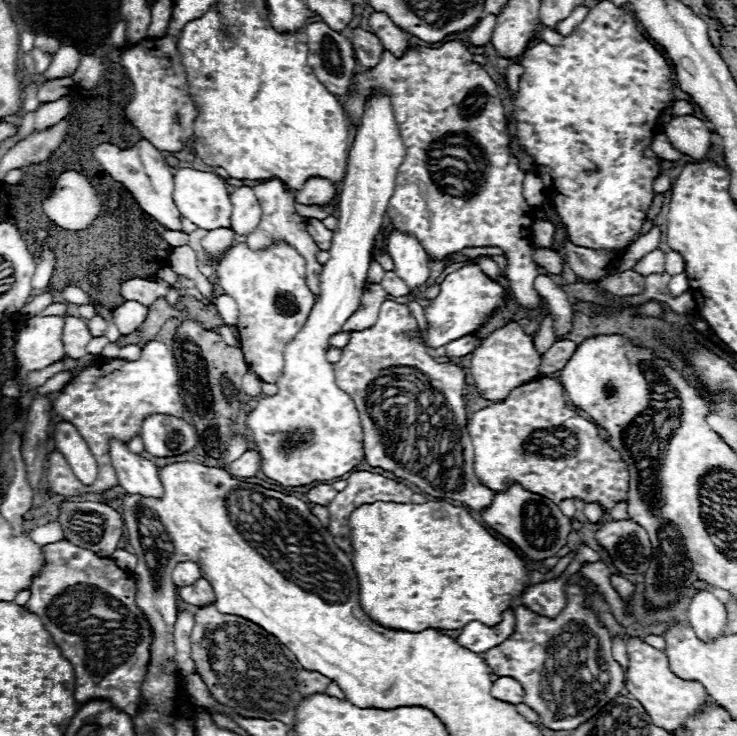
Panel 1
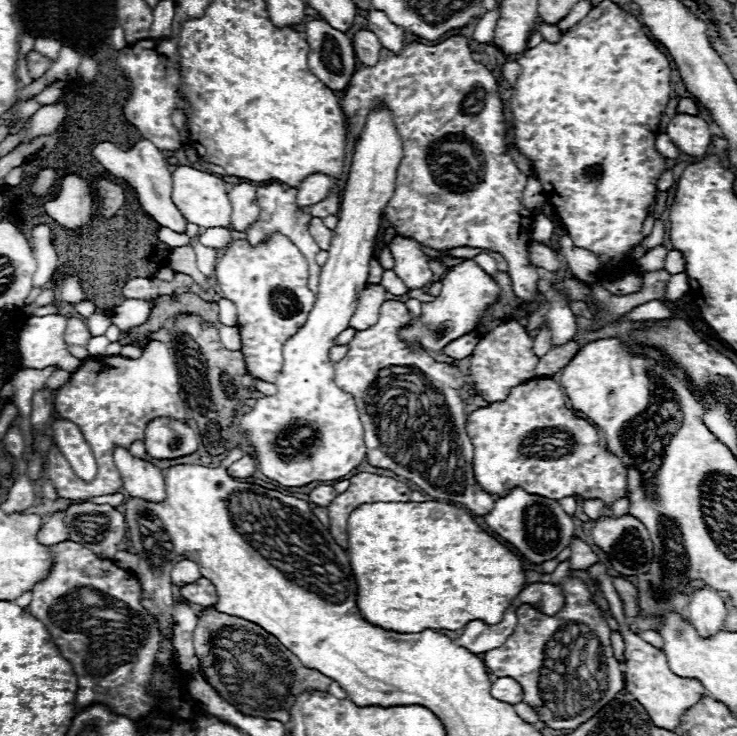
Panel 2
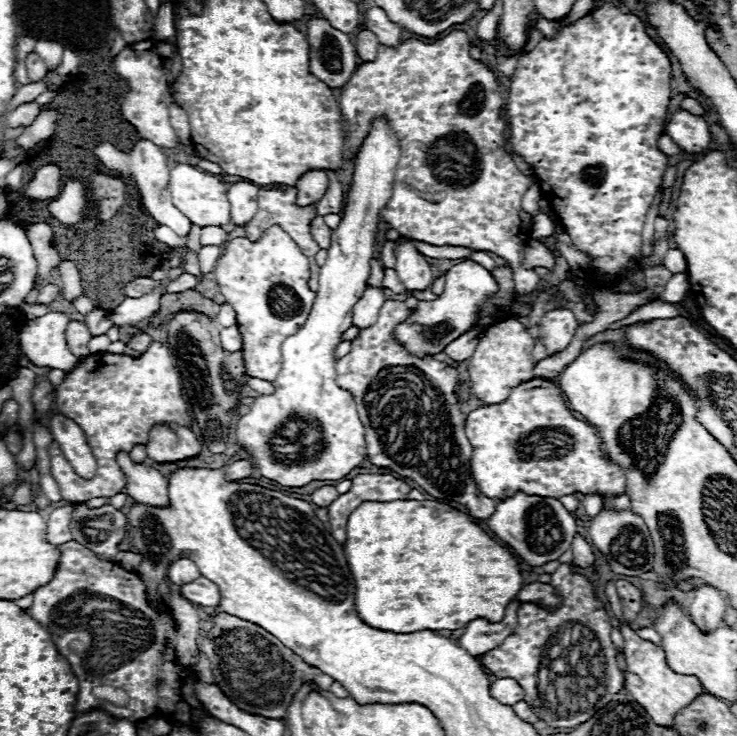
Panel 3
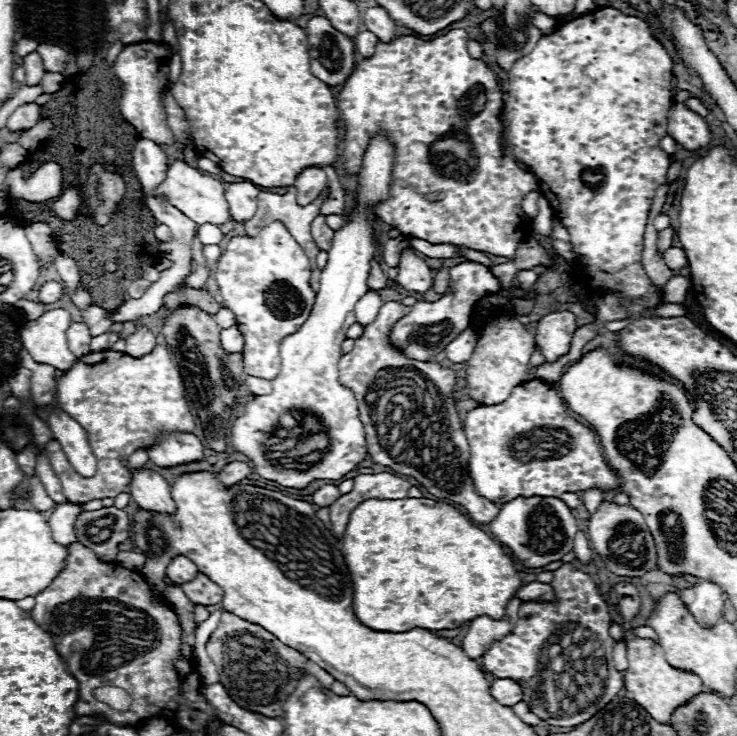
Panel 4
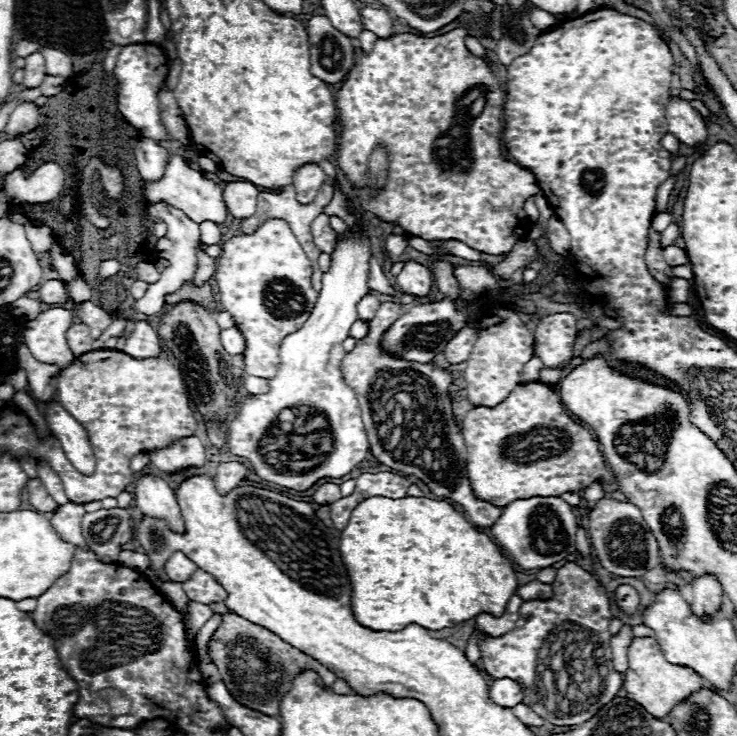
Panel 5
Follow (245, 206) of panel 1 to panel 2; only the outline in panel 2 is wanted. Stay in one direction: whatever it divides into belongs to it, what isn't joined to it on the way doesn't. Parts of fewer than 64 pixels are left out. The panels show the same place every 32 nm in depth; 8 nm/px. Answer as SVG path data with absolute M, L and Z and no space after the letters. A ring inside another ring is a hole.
M234 184L228 192L232 204L232 226L234 230L248 230L252 222L258 218L258 202L256 202L256 186L252 184Z

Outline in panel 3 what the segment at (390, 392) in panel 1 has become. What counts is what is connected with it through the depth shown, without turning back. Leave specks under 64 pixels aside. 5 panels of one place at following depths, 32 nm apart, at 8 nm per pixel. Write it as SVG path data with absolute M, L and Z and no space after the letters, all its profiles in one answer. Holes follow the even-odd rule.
M386 300L378 320L364 328L352 340L352 350L336 362L336 380L356 398L366 430L368 460L372 464L412 478L434 498L458 502L468 508L474 520L488 522L496 512L496 502L478 492L470 474L472 446L466 438L464 414L456 398L460 374L434 358L420 360L410 356L394 340L392 332L396 324L406 320L408 314L410 308L406 308L404 302ZM396 366L406 366L410 374L394 374Z

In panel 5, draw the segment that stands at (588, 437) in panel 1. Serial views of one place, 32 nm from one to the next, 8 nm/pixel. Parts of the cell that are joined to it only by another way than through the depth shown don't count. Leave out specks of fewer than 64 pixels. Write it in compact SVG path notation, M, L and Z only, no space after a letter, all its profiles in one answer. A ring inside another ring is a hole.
M540 382L518 384L496 408L472 408L462 418L460 432L466 442L466 474L472 492L498 508L518 498L578 492L594 480L606 484L612 476L598 440L568 416L558 392Z

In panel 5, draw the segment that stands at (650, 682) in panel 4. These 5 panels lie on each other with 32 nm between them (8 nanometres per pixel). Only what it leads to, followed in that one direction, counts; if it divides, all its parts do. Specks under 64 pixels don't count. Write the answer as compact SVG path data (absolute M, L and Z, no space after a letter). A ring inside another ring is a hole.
M634 638L634 642L628 646L628 660L630 668L624 672L624 684L622 688L630 694L632 700L636 700L640 706L644 706L652 716L666 718L672 706L684 698L688 698L692 692L702 688L702 680L692 668L684 668L680 664L670 664L660 646L654 638Z

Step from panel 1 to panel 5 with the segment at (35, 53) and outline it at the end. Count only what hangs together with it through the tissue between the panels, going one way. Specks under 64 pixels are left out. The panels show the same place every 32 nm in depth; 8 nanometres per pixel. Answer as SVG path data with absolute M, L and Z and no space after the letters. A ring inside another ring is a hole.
M30 54L26 58L26 76L24 76L24 82L22 86L24 88L32 88L34 86L34 80L44 80L44 56L42 54Z

